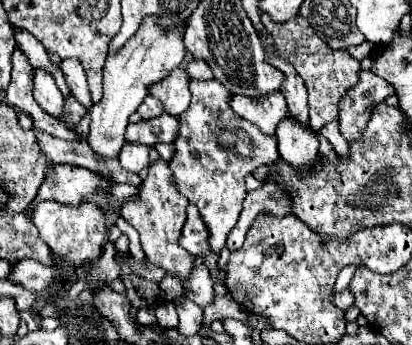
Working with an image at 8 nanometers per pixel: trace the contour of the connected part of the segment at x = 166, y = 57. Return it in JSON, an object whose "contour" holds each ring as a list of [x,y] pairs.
{"contour":[[[145,18],[141,30],[125,44],[121,54],[107,58],[103,68],[103,98],[99,104],[91,108],[91,132],[89,132],[89,146],[95,152],[95,158],[101,162],[105,158],[117,158],[121,146],[125,144],[125,128],[129,124],[129,116],[137,110],[137,106],[149,94],[151,82],[159,82],[175,70],[185,58],[183,46],[183,28],[177,30],[159,30],[153,18]]]}

